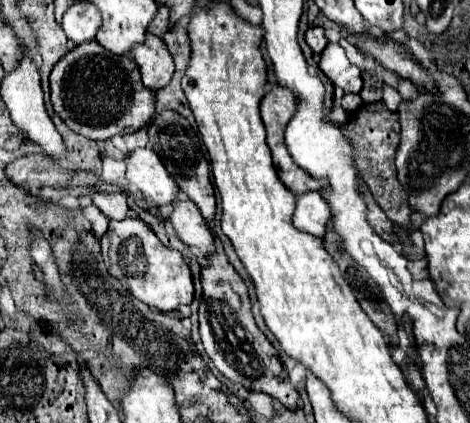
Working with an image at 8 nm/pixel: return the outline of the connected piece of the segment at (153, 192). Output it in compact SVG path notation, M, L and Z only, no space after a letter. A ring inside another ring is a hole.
M136 148L126 156L126 180L154 204L168 206L178 194L176 182L150 148Z

